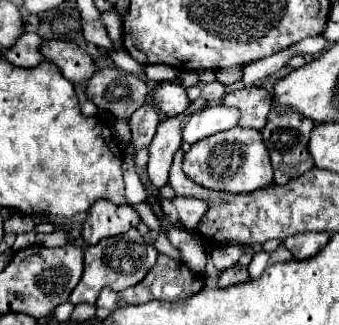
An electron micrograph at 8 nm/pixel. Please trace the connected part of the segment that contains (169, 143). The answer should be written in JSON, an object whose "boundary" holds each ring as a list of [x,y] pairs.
{"boundary":[[[177,115],[173,119],[163,119],[157,127],[157,133],[149,145],[149,163],[147,175],[149,181],[161,189],[169,181],[169,169],[173,163],[175,151],[181,147],[181,121],[185,115]]]}

